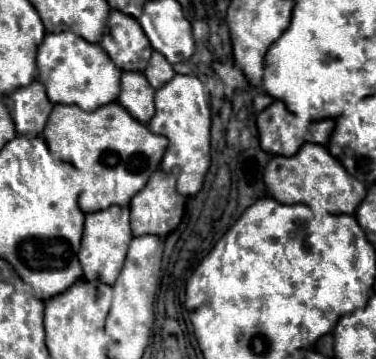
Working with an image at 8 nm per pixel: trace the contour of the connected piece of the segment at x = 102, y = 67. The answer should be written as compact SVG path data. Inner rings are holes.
M72 32L46 34L38 48L38 72L40 82L46 86L48 100L52 104L74 104L86 112L104 104L116 102L120 94L120 70L108 60L108 54L100 44L90 44Z

